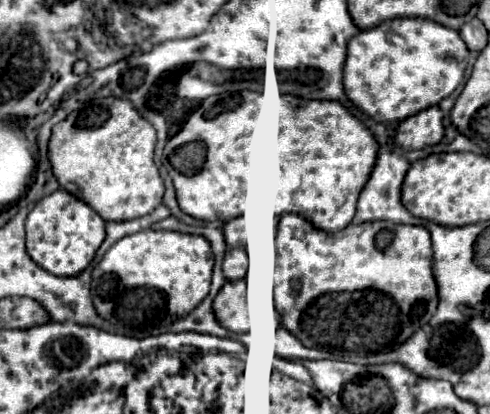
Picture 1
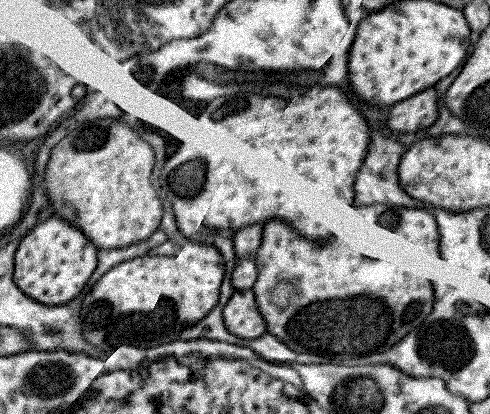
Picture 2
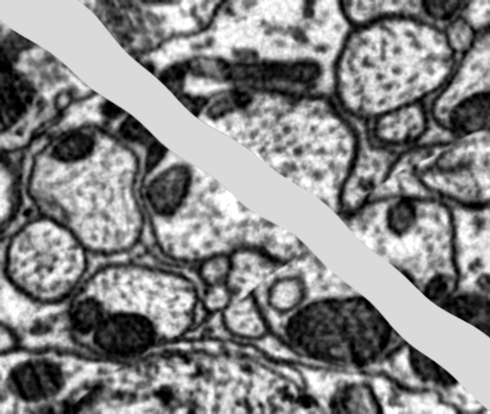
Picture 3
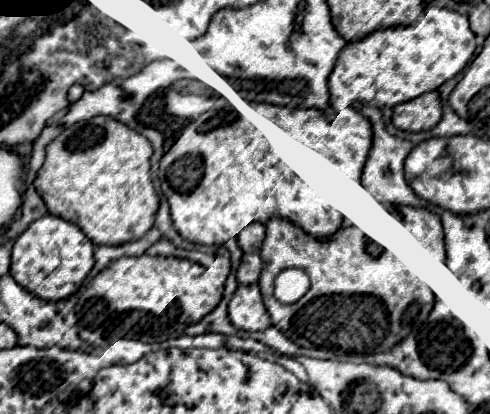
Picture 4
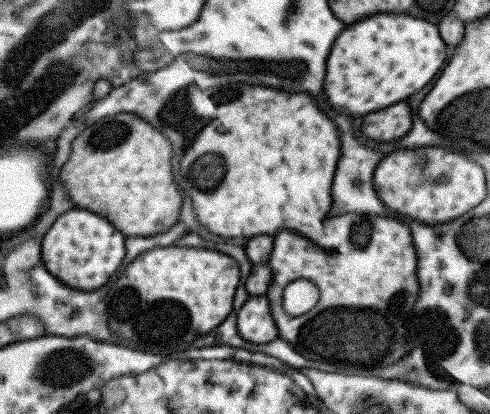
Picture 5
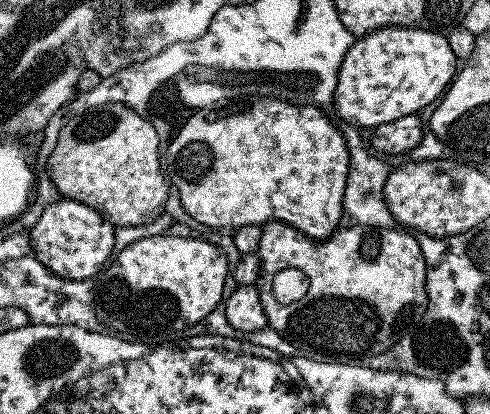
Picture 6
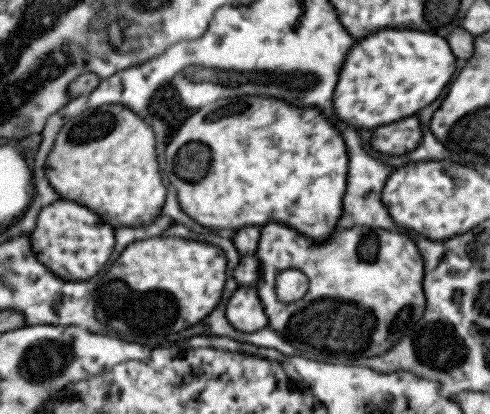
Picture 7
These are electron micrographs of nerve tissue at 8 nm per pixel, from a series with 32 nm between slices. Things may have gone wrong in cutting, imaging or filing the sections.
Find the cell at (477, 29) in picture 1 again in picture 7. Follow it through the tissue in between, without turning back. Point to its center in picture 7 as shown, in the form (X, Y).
(461, 41)

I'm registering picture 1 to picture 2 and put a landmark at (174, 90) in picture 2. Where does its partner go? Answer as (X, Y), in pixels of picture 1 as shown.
(165, 91)

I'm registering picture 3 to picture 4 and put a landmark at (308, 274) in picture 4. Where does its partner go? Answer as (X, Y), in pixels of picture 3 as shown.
(304, 282)

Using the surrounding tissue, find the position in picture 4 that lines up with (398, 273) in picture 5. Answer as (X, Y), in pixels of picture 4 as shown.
(411, 283)

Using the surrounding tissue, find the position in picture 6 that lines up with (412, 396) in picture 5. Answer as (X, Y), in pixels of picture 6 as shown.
(401, 385)

